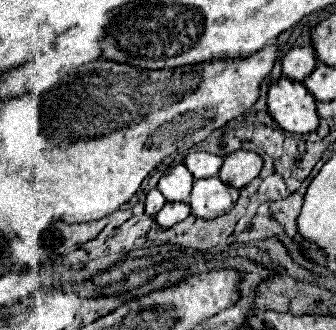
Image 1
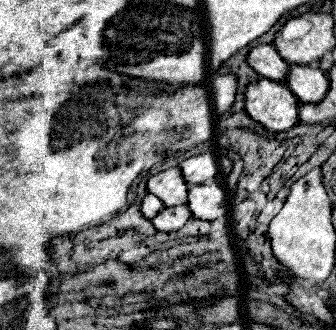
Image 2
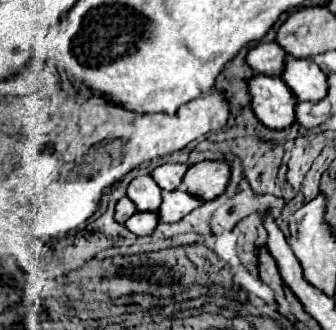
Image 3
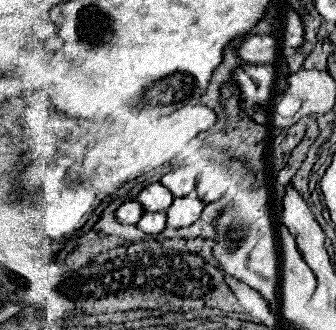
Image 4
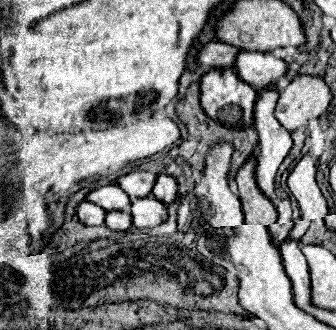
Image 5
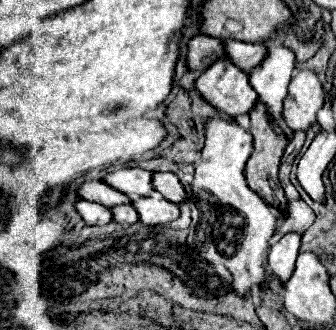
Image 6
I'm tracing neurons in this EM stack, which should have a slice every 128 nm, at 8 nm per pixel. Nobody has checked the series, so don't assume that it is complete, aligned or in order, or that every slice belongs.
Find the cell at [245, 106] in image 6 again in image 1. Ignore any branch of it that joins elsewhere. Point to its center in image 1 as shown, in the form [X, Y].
[292, 106]

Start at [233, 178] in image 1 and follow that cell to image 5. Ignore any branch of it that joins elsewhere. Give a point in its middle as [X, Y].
[166, 190]

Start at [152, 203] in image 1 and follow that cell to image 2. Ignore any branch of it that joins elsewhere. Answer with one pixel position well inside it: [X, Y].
[152, 206]

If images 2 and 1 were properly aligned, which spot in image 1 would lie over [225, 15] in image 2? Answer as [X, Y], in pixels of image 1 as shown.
[244, 13]

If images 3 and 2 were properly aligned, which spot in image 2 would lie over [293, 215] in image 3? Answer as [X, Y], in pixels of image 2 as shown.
[277, 217]

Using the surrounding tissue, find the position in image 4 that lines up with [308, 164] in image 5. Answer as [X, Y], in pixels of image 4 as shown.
[295, 160]

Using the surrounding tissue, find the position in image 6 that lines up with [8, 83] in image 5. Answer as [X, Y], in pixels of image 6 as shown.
[18, 81]

